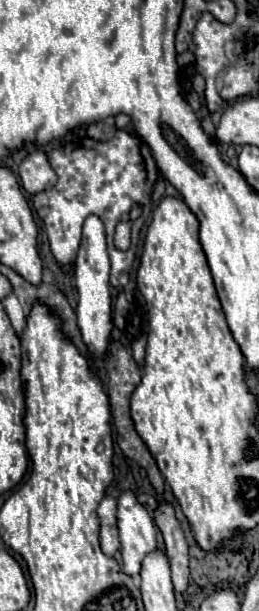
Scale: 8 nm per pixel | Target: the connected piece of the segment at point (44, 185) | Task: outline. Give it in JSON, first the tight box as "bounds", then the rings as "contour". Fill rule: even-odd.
{"bounds":[19,151,57,195],"contour":[[[33,151],[27,155],[27,159],[19,167],[19,177],[23,183],[23,189],[29,195],[47,191],[55,185],[57,177],[51,165],[47,163],[47,155],[43,151]]]}

